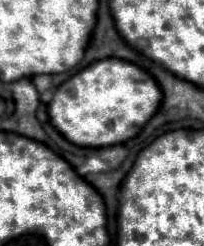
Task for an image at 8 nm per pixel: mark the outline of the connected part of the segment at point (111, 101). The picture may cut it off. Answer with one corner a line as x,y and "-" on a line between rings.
109,57
87,65
61,83
49,103
49,117
71,143
81,147
109,147
135,137
159,109
161,97
157,81
147,71
135,63

